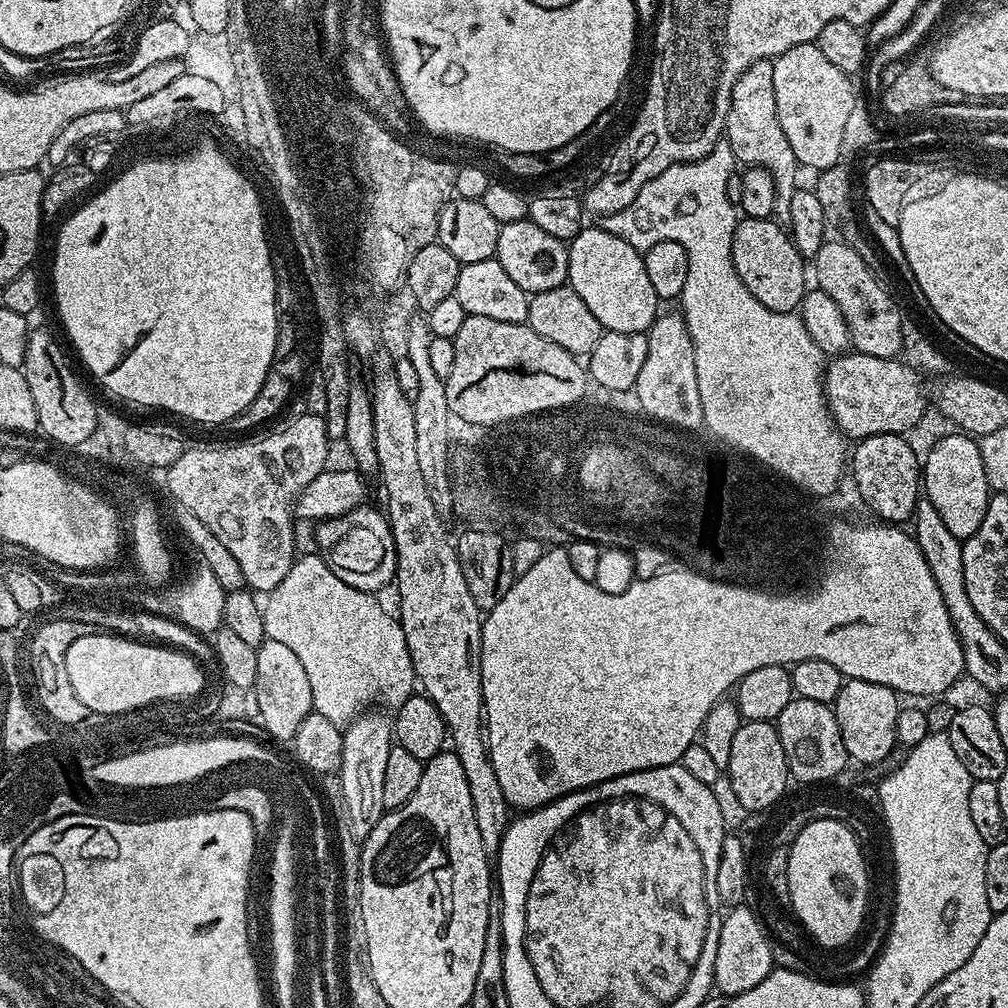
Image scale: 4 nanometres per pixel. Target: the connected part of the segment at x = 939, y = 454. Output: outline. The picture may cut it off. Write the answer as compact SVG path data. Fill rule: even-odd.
M955 434L956 436L944 436L932 449L925 455L922 460L922 492L930 502L934 502L934 510L938 510L942 522L946 522L950 534L954 534L961 542L968 539L978 526L982 526L982 518L986 518L986 506L990 489L986 470L982 462L980 445L973 437L967 434Z

